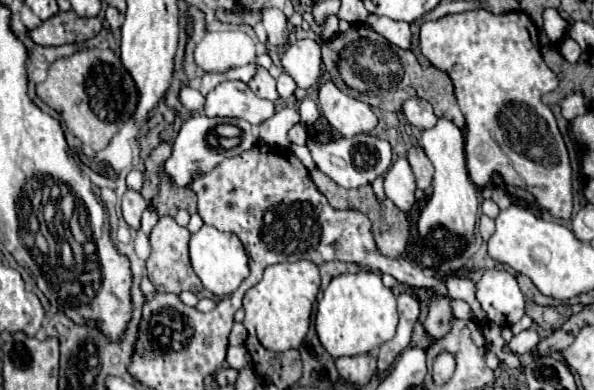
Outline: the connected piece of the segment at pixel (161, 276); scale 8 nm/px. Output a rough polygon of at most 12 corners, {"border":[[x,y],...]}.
{"border":[[160,217],[150,233],[148,279],[160,293],[202,291],[188,229]]}

